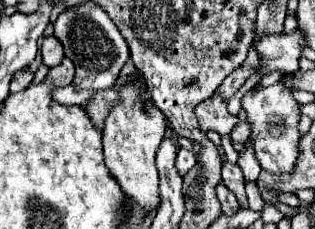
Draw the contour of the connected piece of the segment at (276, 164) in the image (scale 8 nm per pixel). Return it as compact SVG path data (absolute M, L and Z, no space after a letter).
M277 82L273 86L255 86L241 98L241 108L247 114L247 122L251 124L249 140L253 142L255 158L259 160L261 168L273 174L293 172L295 168L295 154L299 154L299 104L291 96L291 90Z

